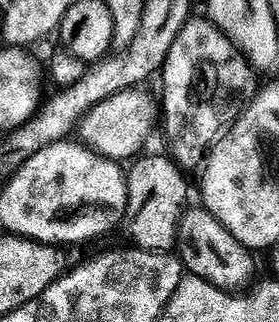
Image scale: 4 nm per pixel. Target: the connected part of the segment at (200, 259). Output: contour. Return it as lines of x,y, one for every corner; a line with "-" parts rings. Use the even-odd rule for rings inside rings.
190,208
183,213
182,222
178,225
176,254
193,277
203,278
205,282
211,282
222,290
232,292
245,287
245,282
254,274
255,255
205,208

